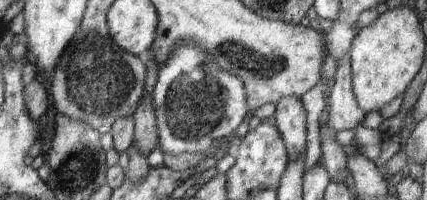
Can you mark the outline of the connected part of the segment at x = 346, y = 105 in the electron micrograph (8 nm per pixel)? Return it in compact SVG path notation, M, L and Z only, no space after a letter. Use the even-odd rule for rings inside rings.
M345 54L337 64L333 87L329 93L329 125L336 133L354 129L365 119L366 113L359 107L353 93L350 55Z

